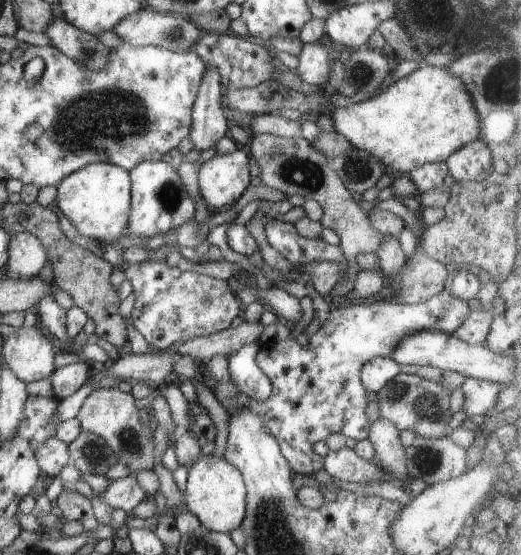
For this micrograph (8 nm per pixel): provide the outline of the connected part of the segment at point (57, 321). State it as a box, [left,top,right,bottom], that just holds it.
[36,295,69,346]

